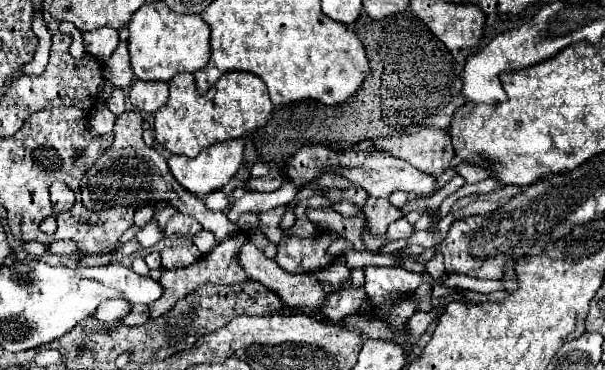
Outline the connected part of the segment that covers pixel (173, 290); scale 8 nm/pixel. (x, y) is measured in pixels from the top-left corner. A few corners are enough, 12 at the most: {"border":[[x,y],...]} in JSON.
{"border":[[246,237],[226,239],[194,265],[166,269],[164,295],[150,305],[162,317],[180,297],[206,283],[246,281],[238,251]]}

